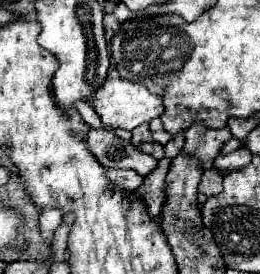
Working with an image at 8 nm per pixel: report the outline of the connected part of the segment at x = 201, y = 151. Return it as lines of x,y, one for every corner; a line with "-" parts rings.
195,121
185,131
185,147
187,153
195,153
203,161
203,169
213,167
213,159
219,155
221,147
231,139
231,131
227,127
209,129
201,121

